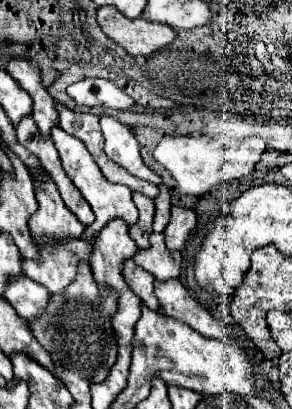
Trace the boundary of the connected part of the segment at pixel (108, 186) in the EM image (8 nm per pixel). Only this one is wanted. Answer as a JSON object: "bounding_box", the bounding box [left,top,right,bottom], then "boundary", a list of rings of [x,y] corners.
{"bounding_box":[51,128,137,242],"boundary":[[[53,128],[53,130],[51,130],[51,138],[53,138],[55,148],[57,148],[59,156],[61,156],[63,170],[67,172],[67,176],[71,178],[71,182],[79,188],[79,192],[83,194],[83,198],[89,202],[89,206],[91,206],[93,212],[95,212],[95,222],[85,228],[85,232],[83,232],[81,238],[93,242],[93,238],[99,234],[99,230],[103,230],[103,226],[109,224],[109,222],[115,220],[115,218],[121,218],[127,226],[133,226],[133,224],[137,222],[137,208],[135,208],[135,204],[133,204],[133,200],[131,200],[131,190],[129,190],[127,186],[123,186],[123,184],[111,184],[109,180],[105,180],[105,176],[101,174],[99,166],[97,166],[95,160],[91,158],[89,150],[87,150],[87,148],[83,146],[83,142],[77,140],[75,136],[69,136],[69,134],[67,134],[65,130],[61,130],[61,128]]]}

